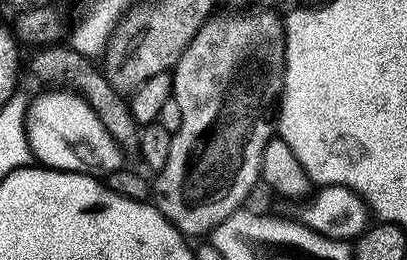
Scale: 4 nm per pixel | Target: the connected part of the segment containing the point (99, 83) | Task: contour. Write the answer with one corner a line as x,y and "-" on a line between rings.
41,45
36,48
33,56
28,56
27,71
37,79
42,79
45,85
64,85
78,95
83,96
91,105
97,123
105,126
105,131
110,135
112,142
126,152
138,150
139,126
132,110
129,108
130,100
120,91
116,91
107,81
104,70
91,61
90,56
80,55
76,46
57,47
61,45

